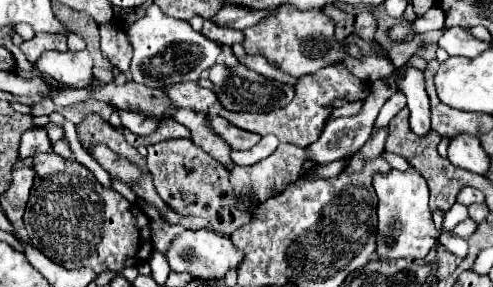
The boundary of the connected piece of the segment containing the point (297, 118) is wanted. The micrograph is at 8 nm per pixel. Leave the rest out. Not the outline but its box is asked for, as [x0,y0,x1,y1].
[220,64,370,146]

